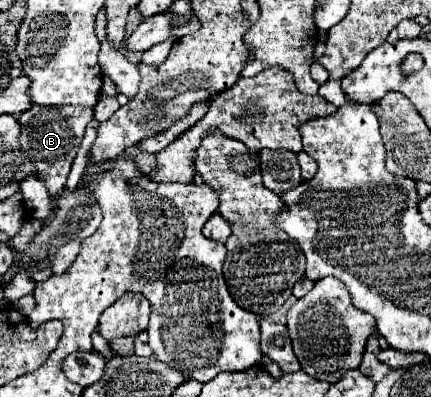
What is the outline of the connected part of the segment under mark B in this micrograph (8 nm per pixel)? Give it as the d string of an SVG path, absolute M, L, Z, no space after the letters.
M31 106L29 110L17 116L21 124L21 150L33 156L33 162L39 162L39 180L45 184L51 200L53 212L49 212L49 220L43 220L43 226L53 222L57 196L65 188L65 180L71 170L71 162L79 150L85 126L89 124L93 110L89 108L75 108L75 106Z

